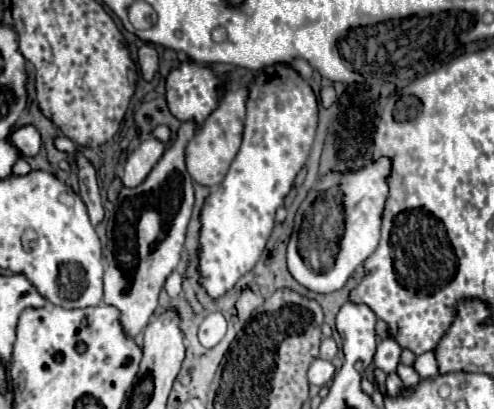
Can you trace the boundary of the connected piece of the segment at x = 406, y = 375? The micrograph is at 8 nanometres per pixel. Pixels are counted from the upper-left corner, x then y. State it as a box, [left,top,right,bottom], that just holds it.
[396,363,421,386]

